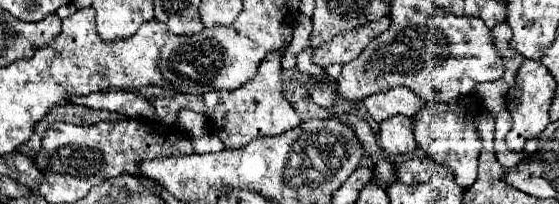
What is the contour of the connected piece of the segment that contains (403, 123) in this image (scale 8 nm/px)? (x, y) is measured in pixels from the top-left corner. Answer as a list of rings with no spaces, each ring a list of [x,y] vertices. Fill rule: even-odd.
[[[392,116],[380,126],[380,146],[390,154],[410,154],[416,148],[410,118]]]

